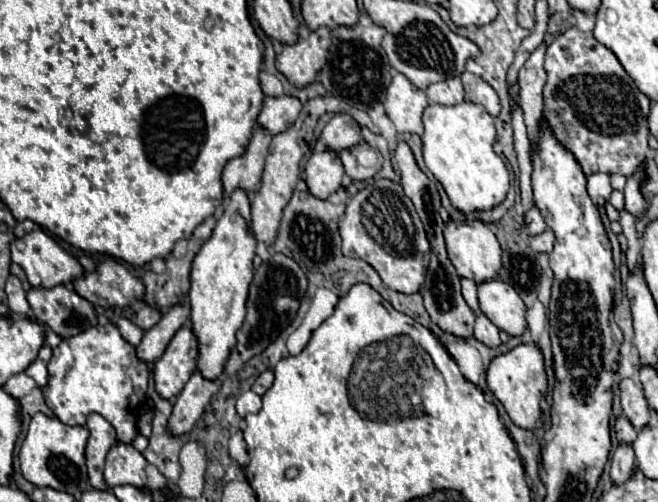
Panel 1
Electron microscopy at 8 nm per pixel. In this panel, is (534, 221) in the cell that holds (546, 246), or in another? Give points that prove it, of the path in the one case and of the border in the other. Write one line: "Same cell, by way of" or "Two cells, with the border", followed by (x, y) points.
Two cells, with the border (530, 237), (538, 236), (547, 228)

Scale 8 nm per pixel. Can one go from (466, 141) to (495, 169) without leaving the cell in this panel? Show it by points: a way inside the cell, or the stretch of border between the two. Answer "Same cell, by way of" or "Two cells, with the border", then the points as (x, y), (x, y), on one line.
Same cell, by way of (482, 158)

